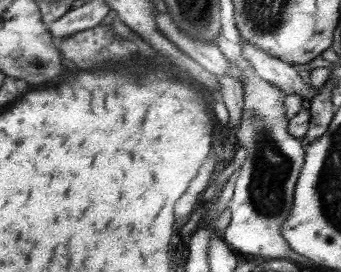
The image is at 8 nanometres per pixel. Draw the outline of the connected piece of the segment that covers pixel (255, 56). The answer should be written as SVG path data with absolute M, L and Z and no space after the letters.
M242 39L240 44L243 57L249 61L250 67L254 69L258 77L277 85L285 95L298 93L303 100L314 99L318 91L310 85L310 82L306 83L291 64L268 55L263 49L245 39Z

